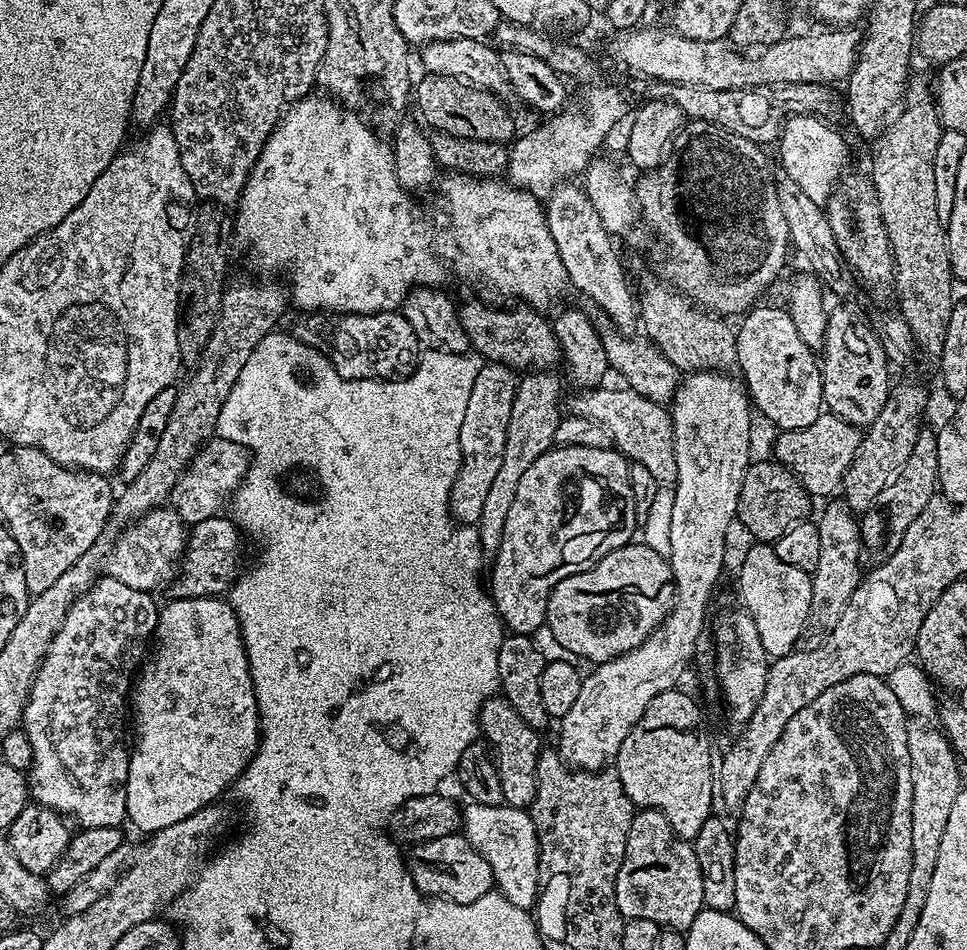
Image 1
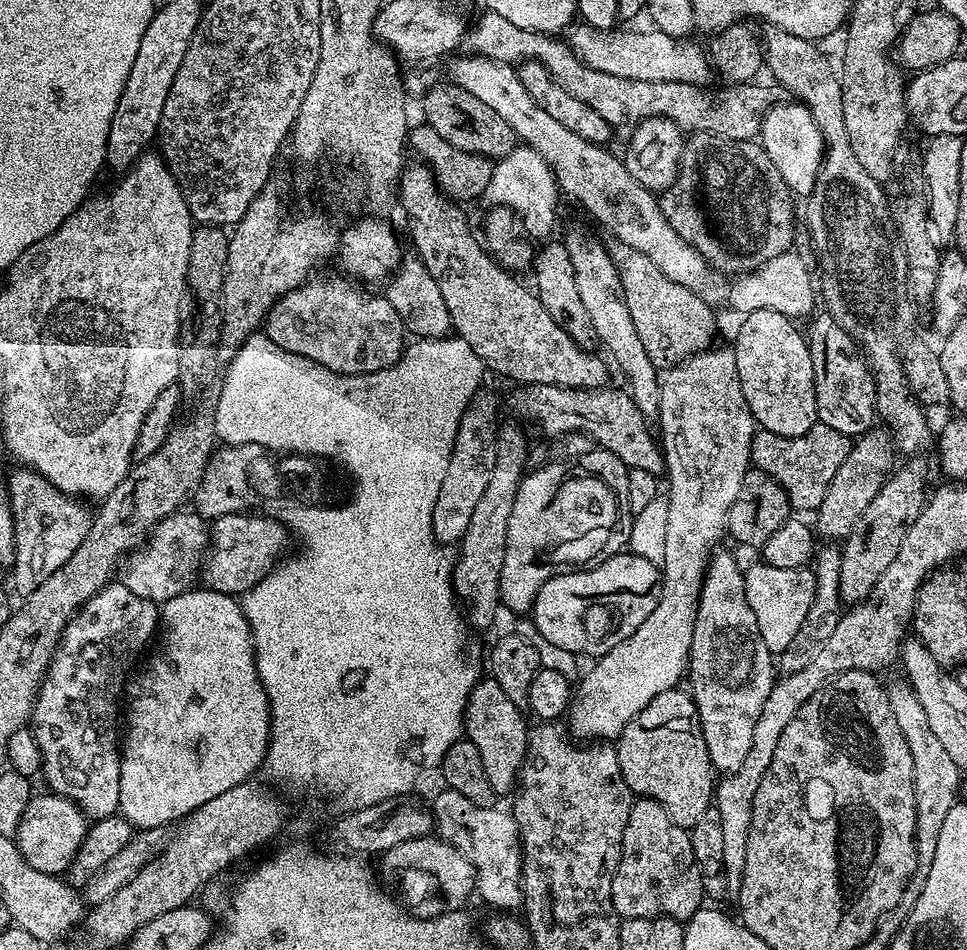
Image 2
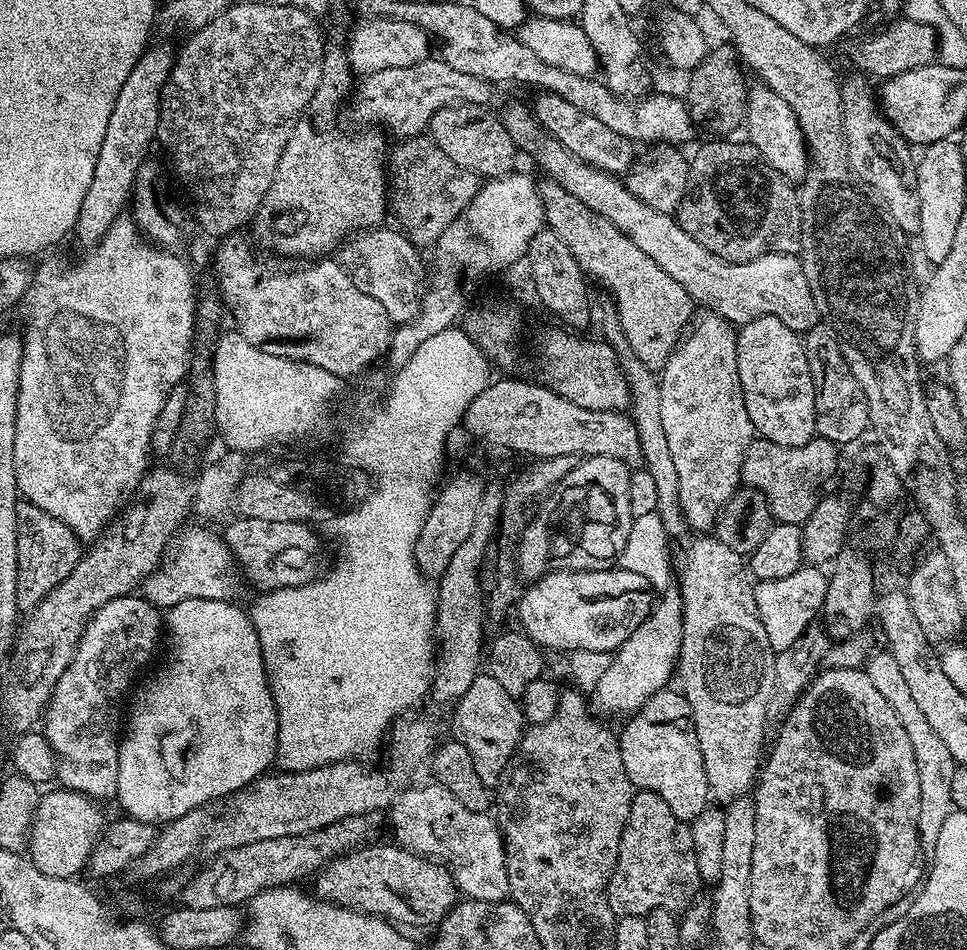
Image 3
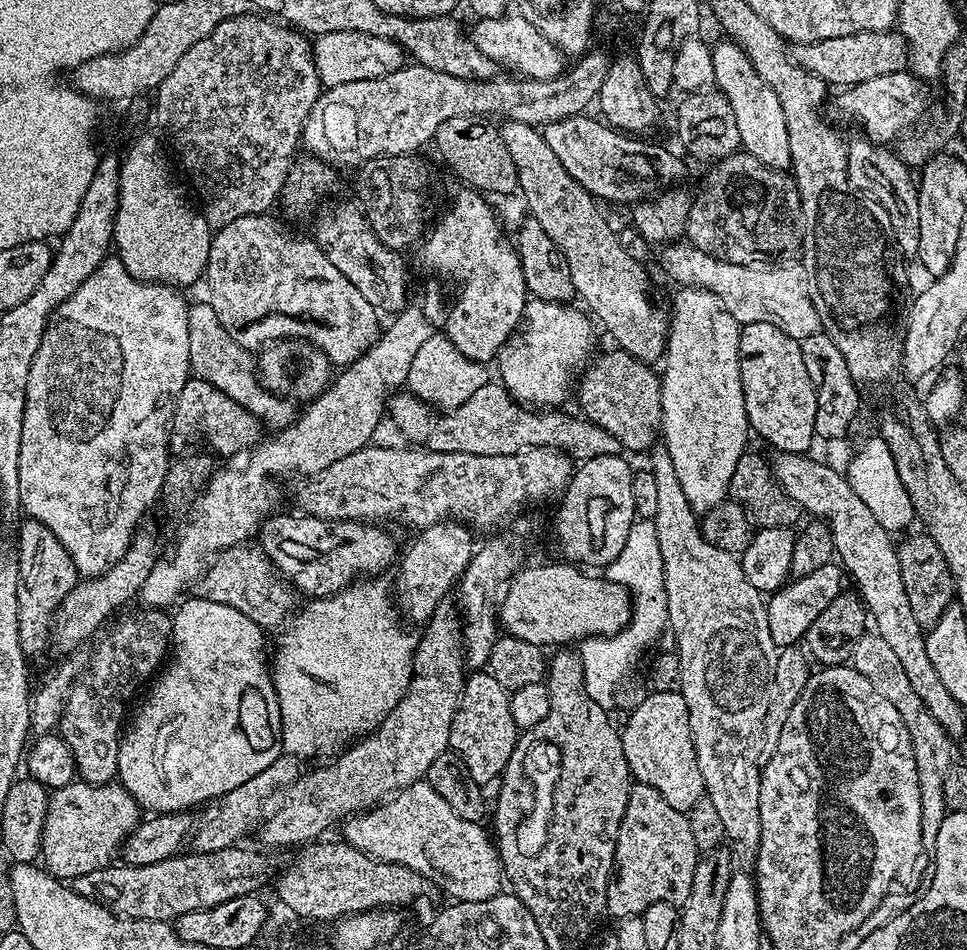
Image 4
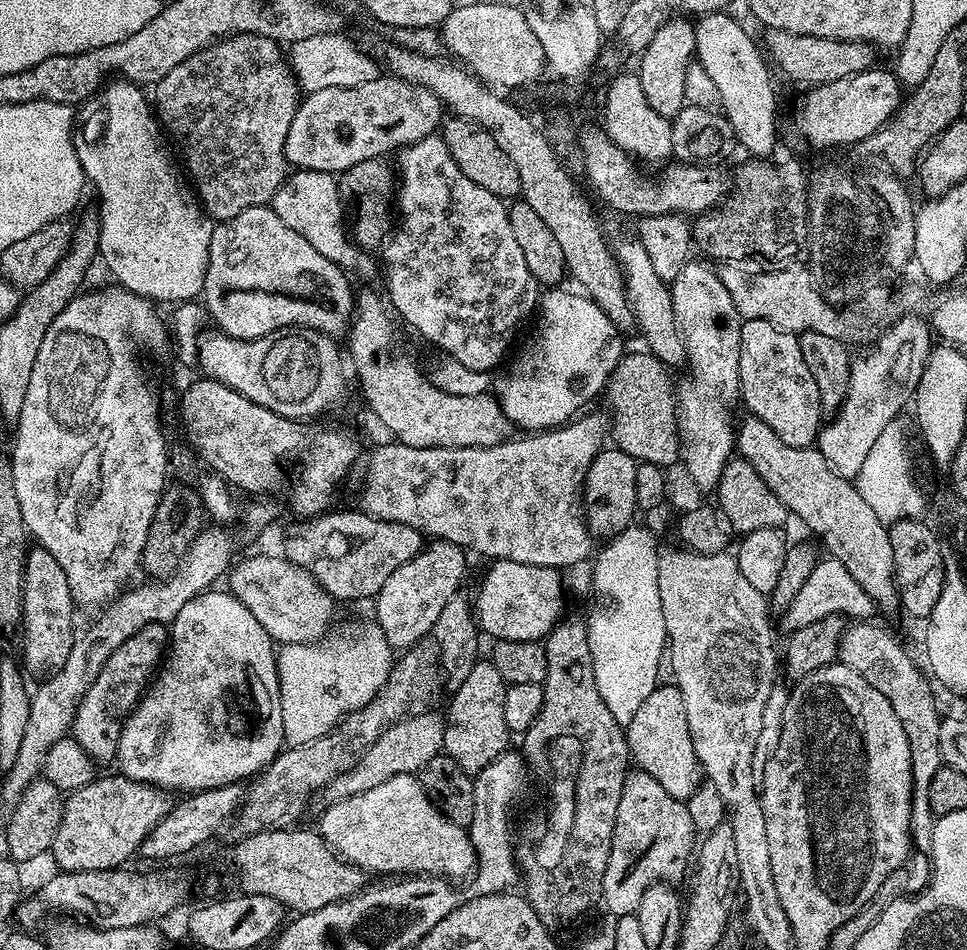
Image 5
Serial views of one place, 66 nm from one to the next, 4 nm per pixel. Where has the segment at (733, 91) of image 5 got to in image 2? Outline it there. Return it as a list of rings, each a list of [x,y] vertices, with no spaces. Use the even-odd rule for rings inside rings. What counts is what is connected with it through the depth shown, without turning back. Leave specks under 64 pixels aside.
[[[777,102],[768,109],[767,114],[764,115],[764,121],[760,123],[758,143],[770,158],[772,165],[778,170],[780,177],[786,182],[789,192],[797,197],[807,198],[814,190],[816,179],[820,173],[820,164],[824,160],[824,136],[818,130],[818,126],[804,104],[799,102],[788,103],[792,104]]]

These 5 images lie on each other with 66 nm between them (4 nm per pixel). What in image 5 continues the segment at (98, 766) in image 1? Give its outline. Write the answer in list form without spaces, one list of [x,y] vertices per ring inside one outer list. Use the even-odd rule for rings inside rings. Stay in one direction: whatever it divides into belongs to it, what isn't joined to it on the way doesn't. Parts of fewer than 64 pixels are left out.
[[[147,624],[138,630],[102,666],[98,678],[86,690],[78,710],[74,714],[72,739],[78,742],[82,750],[97,765],[112,764],[116,758],[118,742],[122,738],[124,722],[132,715],[133,708],[140,702],[140,697],[146,685],[153,679],[154,673],[161,667],[162,657],[166,652],[166,645],[170,640],[170,632],[163,624]]]

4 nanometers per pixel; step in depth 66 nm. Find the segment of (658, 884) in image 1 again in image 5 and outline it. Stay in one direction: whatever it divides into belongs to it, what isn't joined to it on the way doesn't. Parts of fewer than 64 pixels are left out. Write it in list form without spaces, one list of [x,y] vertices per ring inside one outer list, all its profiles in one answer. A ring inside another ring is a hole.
[[[639,770],[624,773],[622,798],[618,798],[618,818],[614,822],[614,834],[610,846],[610,858],[606,862],[606,874],[602,878],[602,904],[612,911],[613,917],[630,916],[635,913],[642,894],[655,884],[679,885],[684,875],[689,875],[694,860],[694,849],[698,844],[696,827],[690,822],[690,810],[687,803],[662,787],[650,774]]]

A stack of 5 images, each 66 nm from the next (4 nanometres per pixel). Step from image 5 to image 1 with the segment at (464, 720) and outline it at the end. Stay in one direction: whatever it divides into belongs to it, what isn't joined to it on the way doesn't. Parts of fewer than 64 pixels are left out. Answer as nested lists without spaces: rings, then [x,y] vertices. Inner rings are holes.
[[[500,694],[493,696],[480,707],[480,731],[496,758],[498,778],[502,780],[504,803],[509,808],[527,809],[536,793],[536,771],[542,751],[541,733],[537,729],[526,726],[518,710],[514,710],[514,706],[510,706],[510,702]]]

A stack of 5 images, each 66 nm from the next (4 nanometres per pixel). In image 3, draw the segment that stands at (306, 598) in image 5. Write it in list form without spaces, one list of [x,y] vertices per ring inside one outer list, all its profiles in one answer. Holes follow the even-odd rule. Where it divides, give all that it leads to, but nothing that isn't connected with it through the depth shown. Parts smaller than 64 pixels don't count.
[[[192,528],[188,532],[188,541],[185,544],[178,544],[175,545],[176,557],[173,558],[172,565],[168,569],[165,567],[163,571],[153,572],[144,581],[142,595],[145,600],[161,610],[167,610],[178,602],[186,602],[190,598],[232,600],[235,597],[234,594],[241,584],[238,579],[238,568],[232,559],[232,551],[217,533],[215,536],[204,528]]]

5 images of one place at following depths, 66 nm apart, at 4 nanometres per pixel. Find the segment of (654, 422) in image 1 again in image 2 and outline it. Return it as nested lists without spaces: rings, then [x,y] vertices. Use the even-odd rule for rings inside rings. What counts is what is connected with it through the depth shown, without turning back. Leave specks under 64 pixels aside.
[[[529,384],[515,389],[508,404],[516,416],[524,420],[536,420],[536,424],[550,438],[580,432],[592,442],[614,454],[626,467],[650,470],[657,474],[665,471],[664,457],[657,441],[648,433],[646,417],[638,410],[627,391],[615,392],[612,386],[599,390],[559,388],[545,384]]]

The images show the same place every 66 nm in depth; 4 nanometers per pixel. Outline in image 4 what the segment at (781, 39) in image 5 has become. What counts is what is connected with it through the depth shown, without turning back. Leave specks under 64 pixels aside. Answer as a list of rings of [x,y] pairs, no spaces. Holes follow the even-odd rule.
[[[899,30],[842,34],[842,38],[797,43],[790,55],[796,63],[815,76],[822,77],[828,85],[851,86],[882,74],[905,71],[908,68],[908,40]]]

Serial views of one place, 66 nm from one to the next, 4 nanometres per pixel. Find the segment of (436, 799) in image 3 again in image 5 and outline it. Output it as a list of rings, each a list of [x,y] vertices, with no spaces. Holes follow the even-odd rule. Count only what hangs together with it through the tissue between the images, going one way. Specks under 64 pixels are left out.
[[[415,775],[395,776],[382,782],[382,786],[374,786],[374,790],[359,792],[354,796],[343,796],[336,800],[321,814],[318,833],[347,864],[362,868],[368,874],[419,874],[439,876],[441,880],[449,882],[464,880],[471,872],[473,875],[477,871],[478,857],[469,829],[443,816],[435,802],[424,793],[424,788]]]

